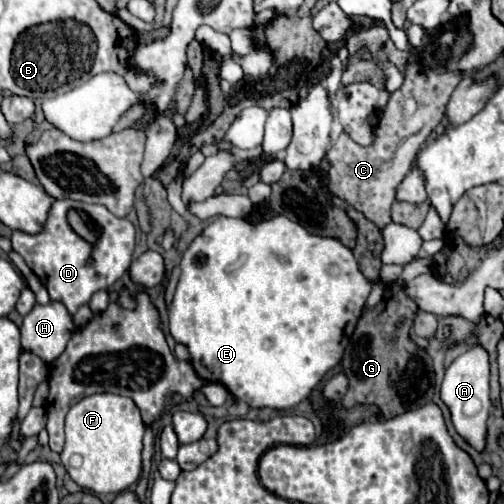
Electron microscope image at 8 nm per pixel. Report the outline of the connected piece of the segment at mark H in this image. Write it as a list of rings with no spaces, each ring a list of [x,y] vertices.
[[[50,301],[46,305],[34,305],[34,309],[24,317],[20,331],[22,349],[36,353],[46,363],[52,363],[52,359],[64,351],[76,327],[66,307]]]

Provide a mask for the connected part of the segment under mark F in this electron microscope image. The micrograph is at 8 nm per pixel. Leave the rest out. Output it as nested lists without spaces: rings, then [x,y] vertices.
[[[114,393],[88,395],[70,407],[66,415],[66,445],[60,453],[68,475],[94,493],[120,493],[130,489],[142,473],[144,423],[130,397]]]

